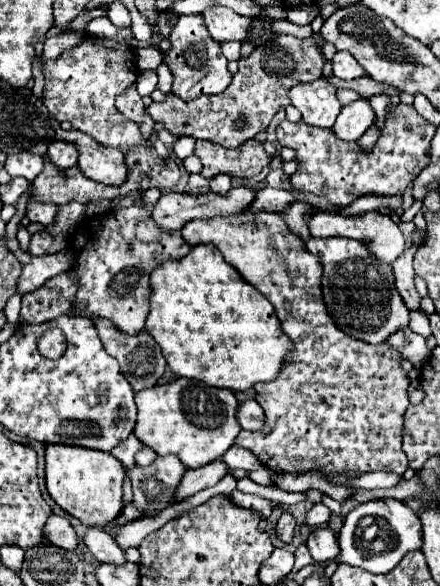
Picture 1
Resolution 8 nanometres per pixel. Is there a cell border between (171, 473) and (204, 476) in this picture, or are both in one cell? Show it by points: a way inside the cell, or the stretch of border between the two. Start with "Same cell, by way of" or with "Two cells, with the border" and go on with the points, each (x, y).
Two cells, with the border (170, 504), (188, 468)

